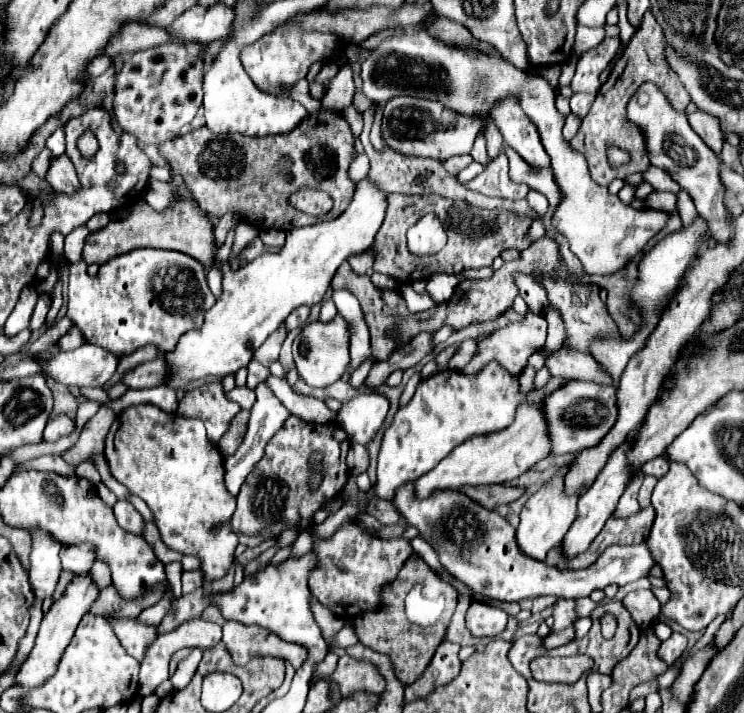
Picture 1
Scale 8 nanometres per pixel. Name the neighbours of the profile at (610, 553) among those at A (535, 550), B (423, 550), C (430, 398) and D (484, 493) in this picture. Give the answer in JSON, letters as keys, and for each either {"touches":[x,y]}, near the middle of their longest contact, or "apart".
{"A":{"touches":[524,552]},"B":{"touches":[434,550]},"C":{"touches":[398,487]},"D":{"touches":[478,501]}}

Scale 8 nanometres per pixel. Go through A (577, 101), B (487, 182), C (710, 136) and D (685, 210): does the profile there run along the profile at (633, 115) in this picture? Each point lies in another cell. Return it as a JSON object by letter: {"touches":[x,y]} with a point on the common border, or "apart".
{"A":"apart","B":"apart","C":{"touches":[699,137]},"D":{"touches":[691,200]}}

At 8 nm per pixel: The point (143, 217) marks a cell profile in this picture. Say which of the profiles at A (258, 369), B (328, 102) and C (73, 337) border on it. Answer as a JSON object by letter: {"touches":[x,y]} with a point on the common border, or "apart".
{"A":"apart","B":"apart","C":"apart"}

